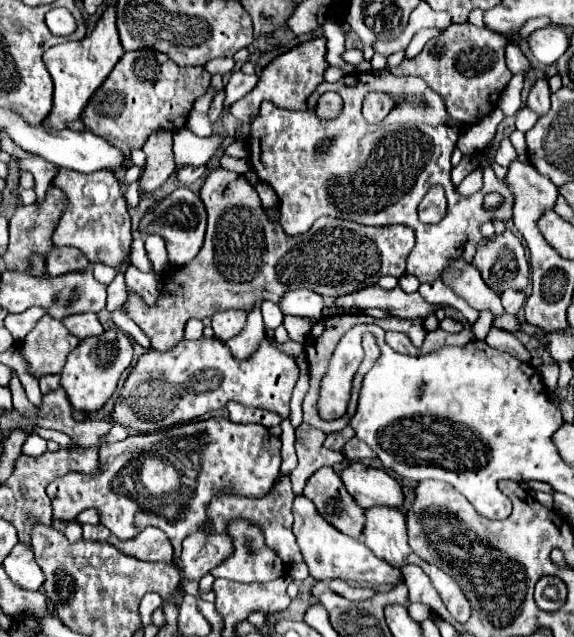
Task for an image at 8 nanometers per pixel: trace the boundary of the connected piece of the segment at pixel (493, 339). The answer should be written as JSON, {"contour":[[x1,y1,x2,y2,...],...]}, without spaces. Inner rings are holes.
{"contour":[[501,328,489,330,489,334,487,334,487,344,489,344,491,348,509,352,511,356,515,356,515,358,519,358,519,360,525,360,525,362,531,360,531,354,527,352,527,348,517,340,515,334,511,334,511,332,507,332,507,330,501,330]]}

